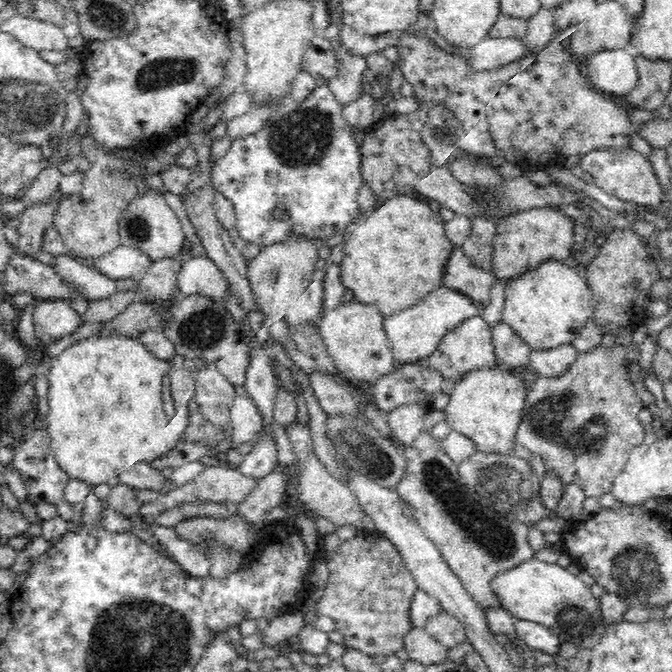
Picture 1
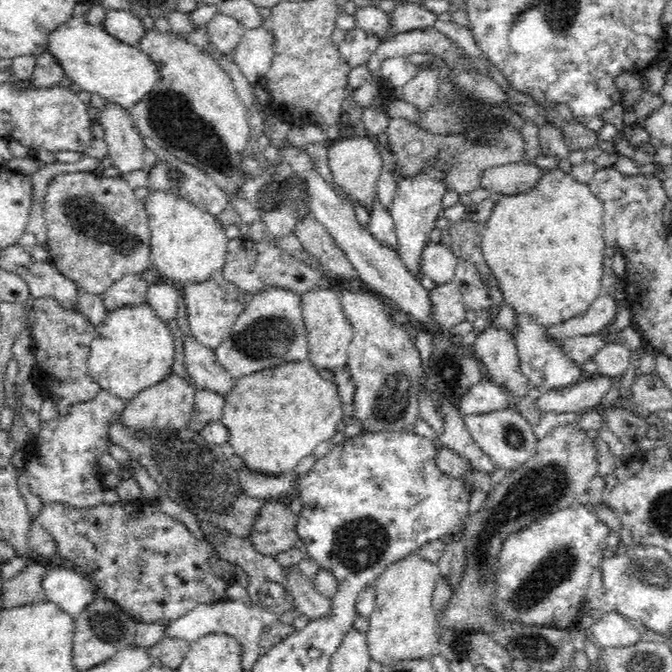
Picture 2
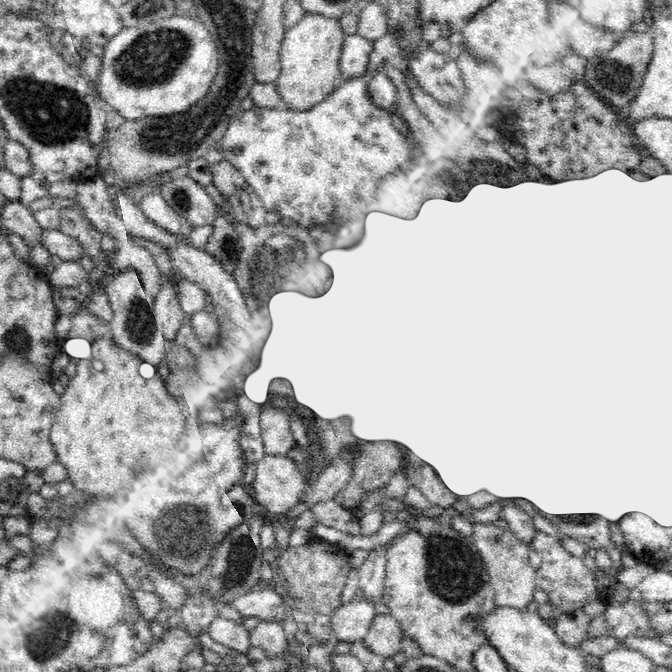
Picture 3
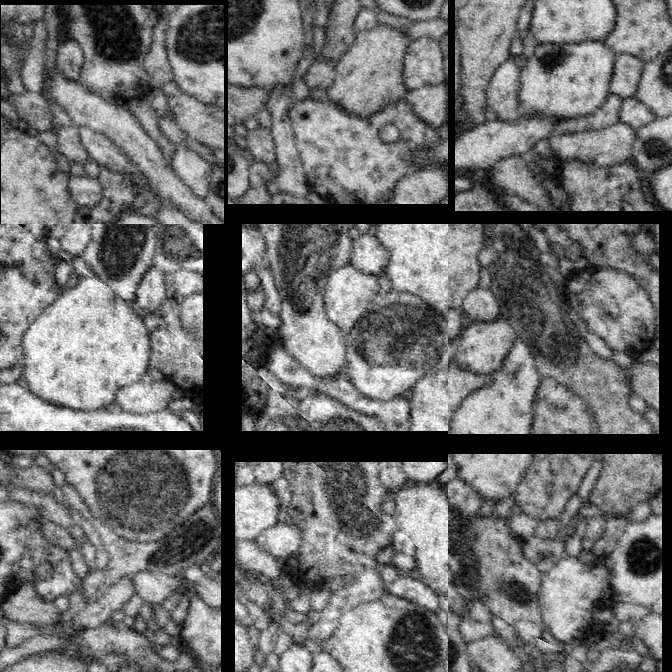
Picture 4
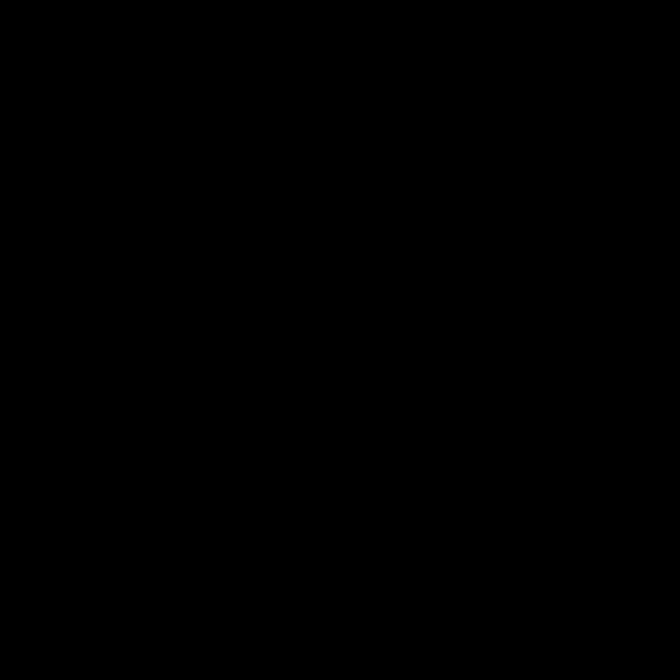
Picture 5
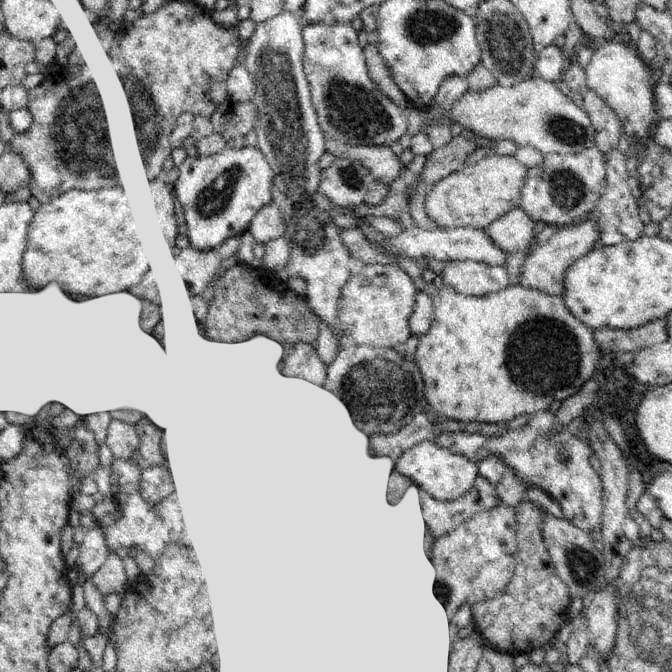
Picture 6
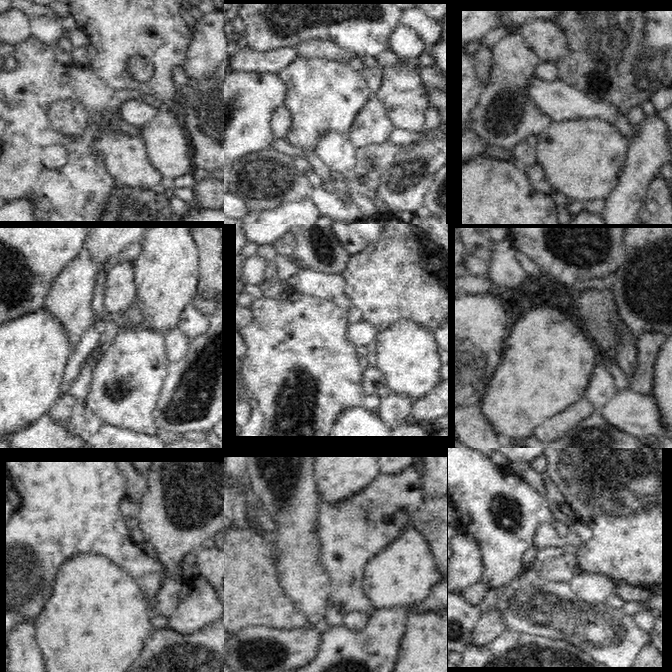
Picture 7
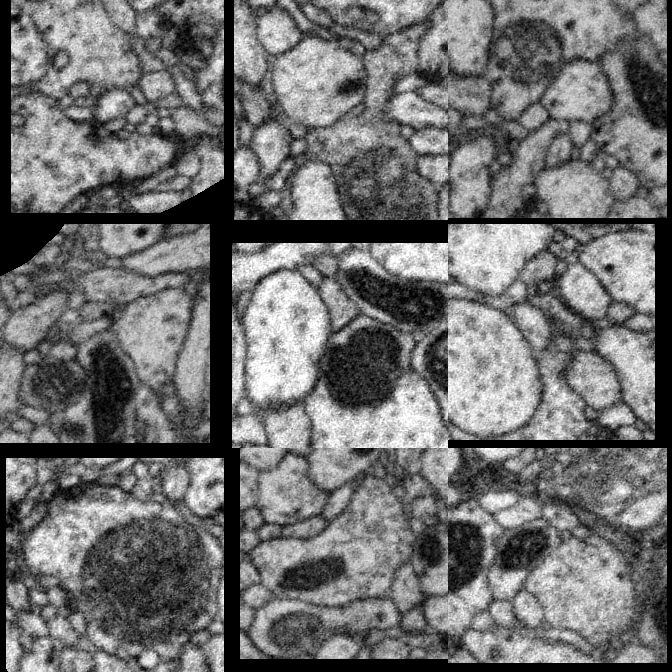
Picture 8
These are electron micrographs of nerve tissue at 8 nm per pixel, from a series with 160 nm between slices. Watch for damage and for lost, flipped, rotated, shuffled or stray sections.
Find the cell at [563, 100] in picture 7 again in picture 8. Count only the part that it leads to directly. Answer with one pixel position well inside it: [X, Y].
[407, 108]

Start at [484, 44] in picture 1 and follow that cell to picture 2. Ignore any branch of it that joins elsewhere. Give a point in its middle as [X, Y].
[246, 623]

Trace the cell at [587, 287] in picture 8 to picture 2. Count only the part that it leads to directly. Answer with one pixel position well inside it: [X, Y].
[356, 164]

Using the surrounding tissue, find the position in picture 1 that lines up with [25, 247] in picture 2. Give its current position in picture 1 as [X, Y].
[654, 424]

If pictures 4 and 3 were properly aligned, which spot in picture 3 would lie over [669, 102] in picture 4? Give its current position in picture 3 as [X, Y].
[608, 25]

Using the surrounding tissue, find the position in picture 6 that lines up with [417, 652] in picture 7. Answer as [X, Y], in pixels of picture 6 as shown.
[489, 414]

